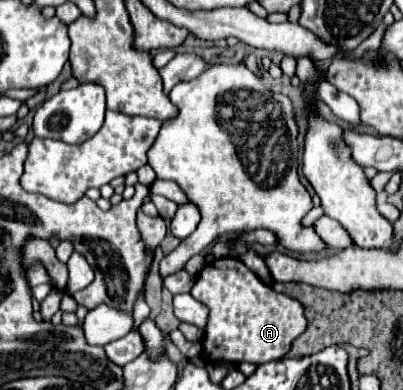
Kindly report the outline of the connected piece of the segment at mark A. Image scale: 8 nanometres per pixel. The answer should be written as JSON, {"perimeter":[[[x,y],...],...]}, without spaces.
{"perimeter":[[[237,258],[211,260],[197,276],[191,296],[209,308],[201,356],[213,364],[265,364],[281,360],[289,352],[291,342],[307,330],[303,306],[295,298],[275,292],[271,286],[263,284]]]}

